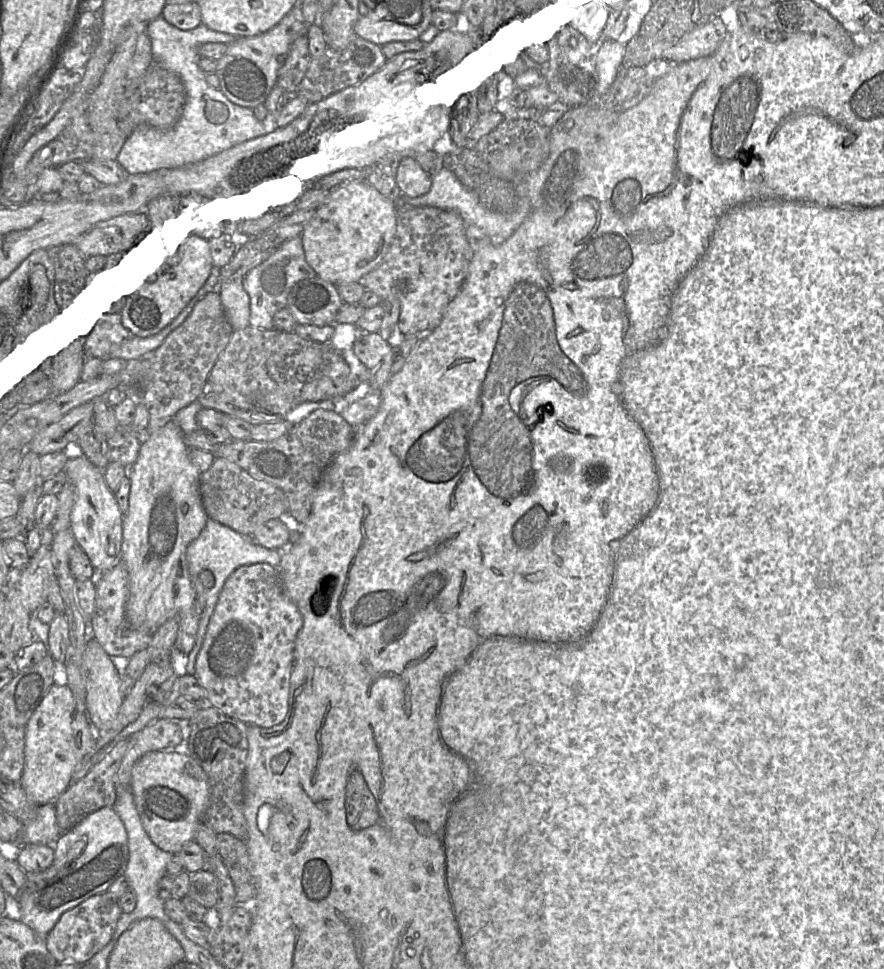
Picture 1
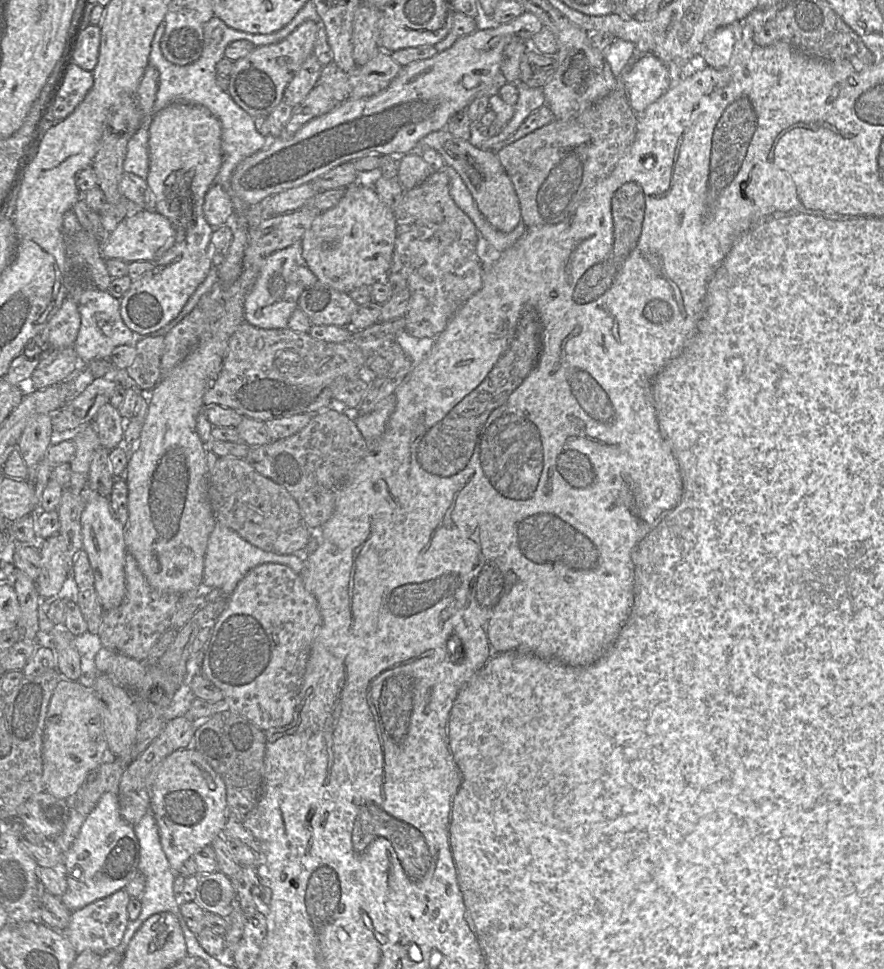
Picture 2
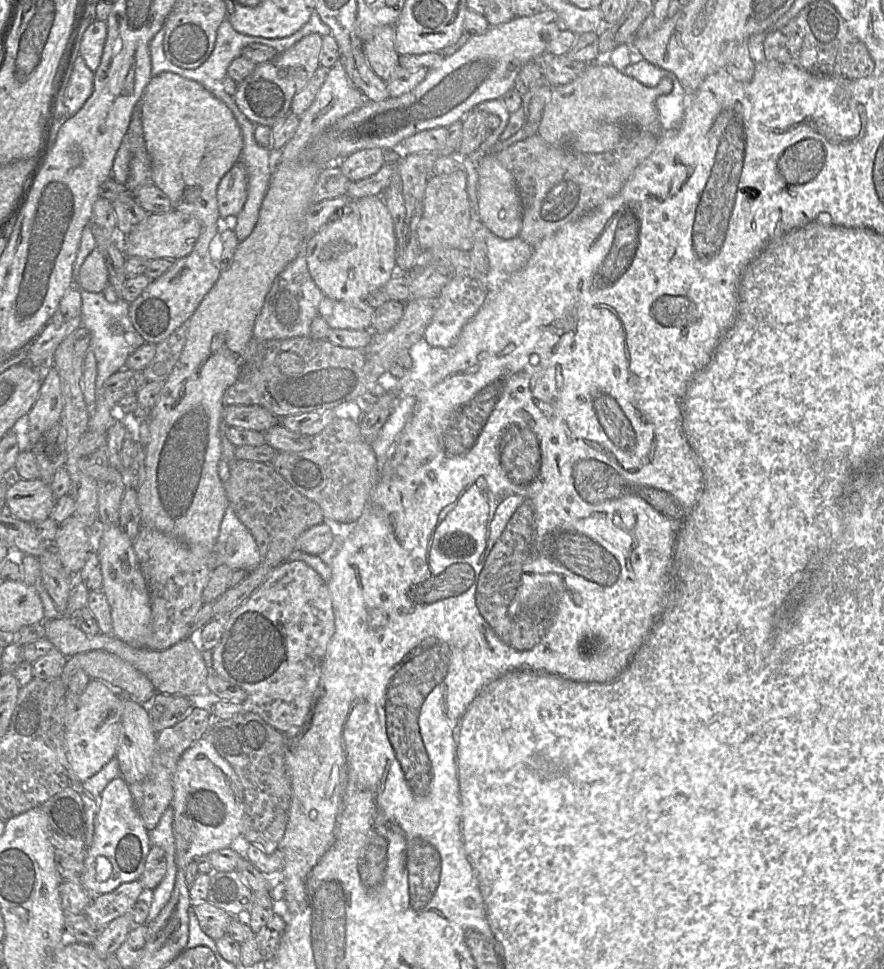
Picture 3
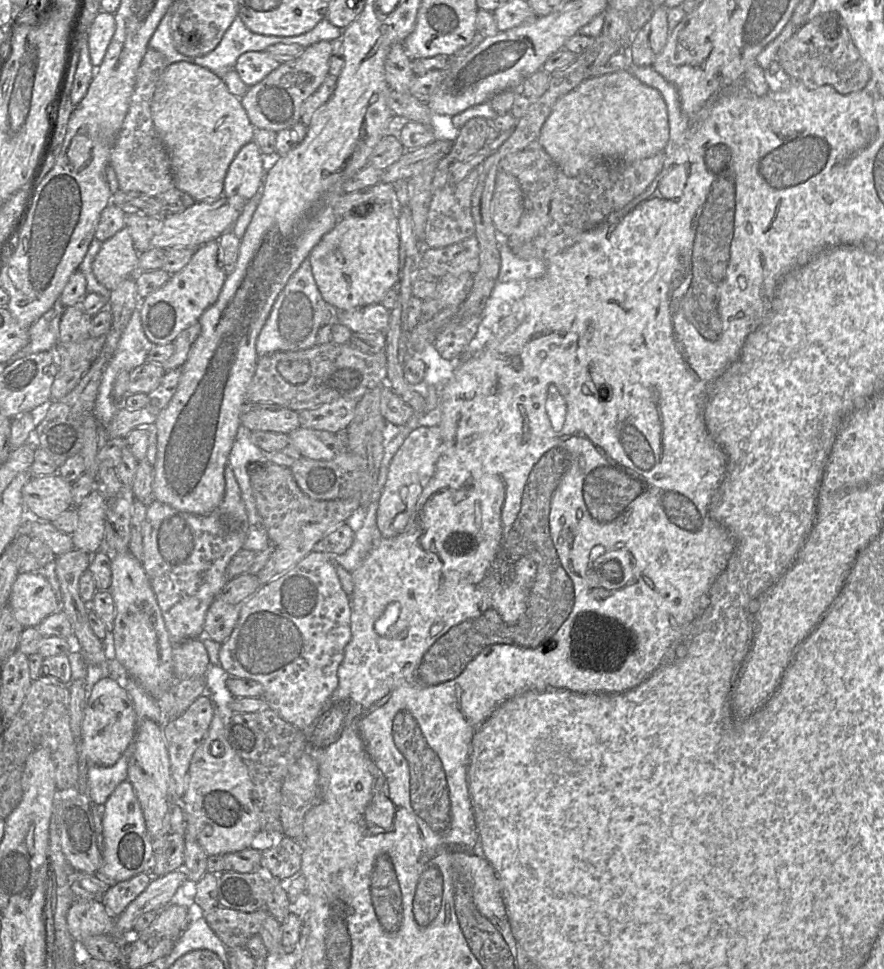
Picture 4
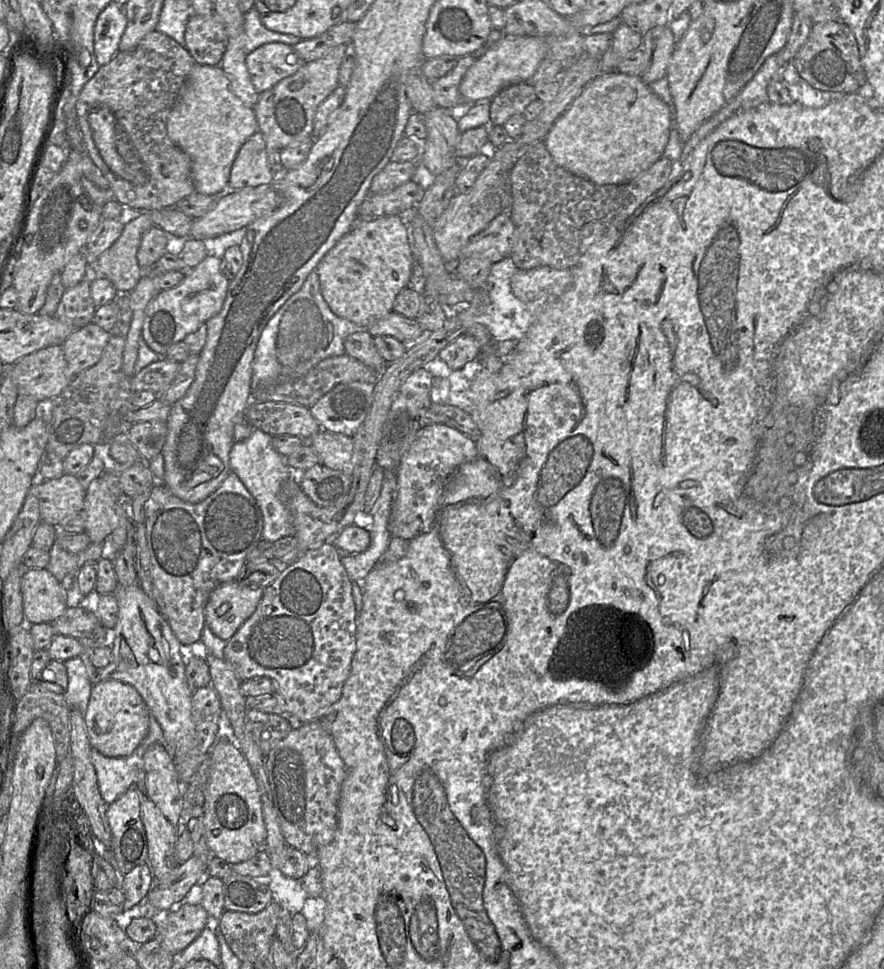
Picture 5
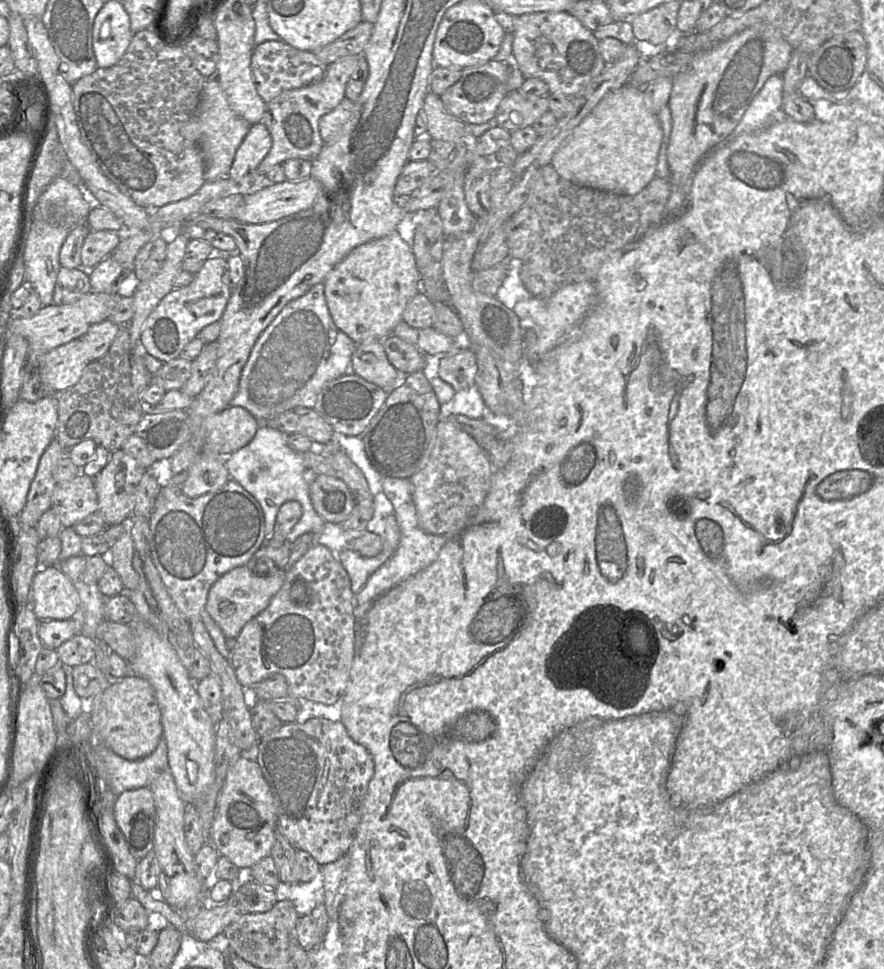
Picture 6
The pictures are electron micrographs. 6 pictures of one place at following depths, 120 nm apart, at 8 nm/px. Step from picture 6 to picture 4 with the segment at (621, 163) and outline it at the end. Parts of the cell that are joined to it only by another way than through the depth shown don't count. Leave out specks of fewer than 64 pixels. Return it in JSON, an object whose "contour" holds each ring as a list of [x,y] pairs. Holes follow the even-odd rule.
{"contour":[[[627,70],[591,77],[556,101],[541,128],[538,141],[568,177],[575,177],[603,160],[629,163],[648,158],[668,149],[667,105],[657,89],[643,84]]]}

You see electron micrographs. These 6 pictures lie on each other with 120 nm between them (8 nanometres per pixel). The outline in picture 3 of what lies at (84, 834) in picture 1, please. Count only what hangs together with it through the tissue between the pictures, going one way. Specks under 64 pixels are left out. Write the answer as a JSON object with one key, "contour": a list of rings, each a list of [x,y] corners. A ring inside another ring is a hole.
{"contour":[[[118,776],[100,795],[92,843],[83,861],[82,888],[92,899],[114,891],[121,884],[139,879],[151,846],[149,832],[134,806],[128,784],[122,776]]]}

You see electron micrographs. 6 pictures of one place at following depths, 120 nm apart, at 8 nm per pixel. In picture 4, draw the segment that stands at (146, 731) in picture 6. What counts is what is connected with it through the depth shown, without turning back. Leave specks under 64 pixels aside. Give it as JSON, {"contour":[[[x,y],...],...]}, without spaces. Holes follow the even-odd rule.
{"contour":[[[110,677],[100,679],[86,701],[78,757],[85,759],[89,766],[114,765],[135,739],[138,720],[128,692]]]}

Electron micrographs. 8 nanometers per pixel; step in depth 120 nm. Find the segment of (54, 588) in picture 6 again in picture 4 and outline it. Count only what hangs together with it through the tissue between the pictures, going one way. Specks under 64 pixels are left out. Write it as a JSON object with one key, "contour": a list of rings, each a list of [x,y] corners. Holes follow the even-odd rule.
{"contour":[[[41,572],[18,574],[7,604],[23,629],[35,628],[46,617],[61,610],[60,601]]]}

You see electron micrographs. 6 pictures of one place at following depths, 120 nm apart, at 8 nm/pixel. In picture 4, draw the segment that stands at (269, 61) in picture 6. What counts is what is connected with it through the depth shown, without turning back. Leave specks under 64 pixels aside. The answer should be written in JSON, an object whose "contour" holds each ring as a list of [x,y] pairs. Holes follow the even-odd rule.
{"contour":[[[249,51],[237,60],[234,69],[241,80],[251,87],[262,81],[281,63],[267,51]]]}

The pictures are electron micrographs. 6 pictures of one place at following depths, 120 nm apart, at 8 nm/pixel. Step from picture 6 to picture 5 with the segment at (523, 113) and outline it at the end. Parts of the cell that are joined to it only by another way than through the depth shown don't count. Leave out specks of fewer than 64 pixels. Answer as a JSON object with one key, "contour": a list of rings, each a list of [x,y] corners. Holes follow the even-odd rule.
{"contour":[[[520,82],[505,87],[489,102],[490,125],[503,126],[511,116],[522,114],[536,99],[533,84],[530,82]]]}

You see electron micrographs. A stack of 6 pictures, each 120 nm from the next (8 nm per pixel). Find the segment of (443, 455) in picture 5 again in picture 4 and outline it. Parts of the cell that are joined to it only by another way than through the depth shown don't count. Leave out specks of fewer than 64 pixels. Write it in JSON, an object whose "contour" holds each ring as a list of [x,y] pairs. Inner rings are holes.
{"contour":[[[437,425],[413,430],[391,460],[386,482],[379,498],[376,523],[383,538],[400,534],[407,526],[416,502],[433,476],[440,454],[441,434]]]}

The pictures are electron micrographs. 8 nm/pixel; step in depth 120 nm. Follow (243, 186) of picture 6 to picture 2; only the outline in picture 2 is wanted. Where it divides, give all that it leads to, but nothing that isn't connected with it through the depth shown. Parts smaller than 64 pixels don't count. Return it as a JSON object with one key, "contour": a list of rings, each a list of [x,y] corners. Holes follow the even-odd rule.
{"contour":[[[214,183],[204,197],[203,211],[213,228],[229,223],[234,213],[230,193],[221,184]]]}

